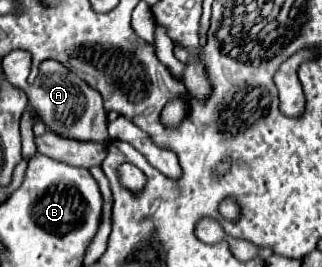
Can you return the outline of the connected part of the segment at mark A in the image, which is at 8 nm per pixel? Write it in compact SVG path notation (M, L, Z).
M45 60L39 68L39 74L33 86L25 88L29 104L37 118L47 124L51 132L63 138L81 140L81 142L109 142L107 134L107 112L103 108L103 98L97 90L89 88L79 76L69 72L63 64L55 60Z

